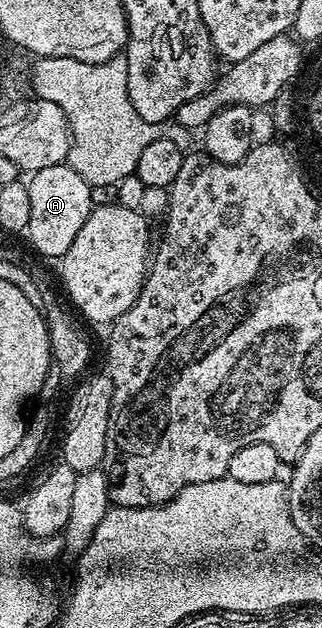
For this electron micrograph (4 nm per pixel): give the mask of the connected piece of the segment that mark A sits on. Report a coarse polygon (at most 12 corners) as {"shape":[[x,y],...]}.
{"shape":[[69,162],[29,176],[24,232],[61,260],[92,210]]}

